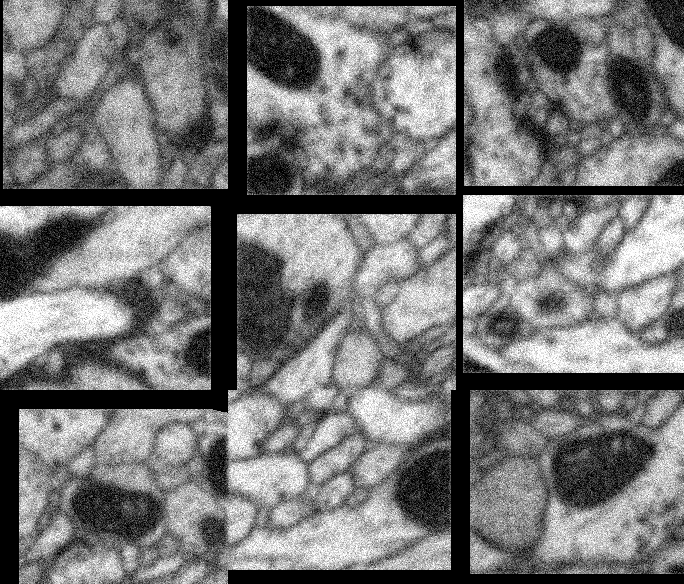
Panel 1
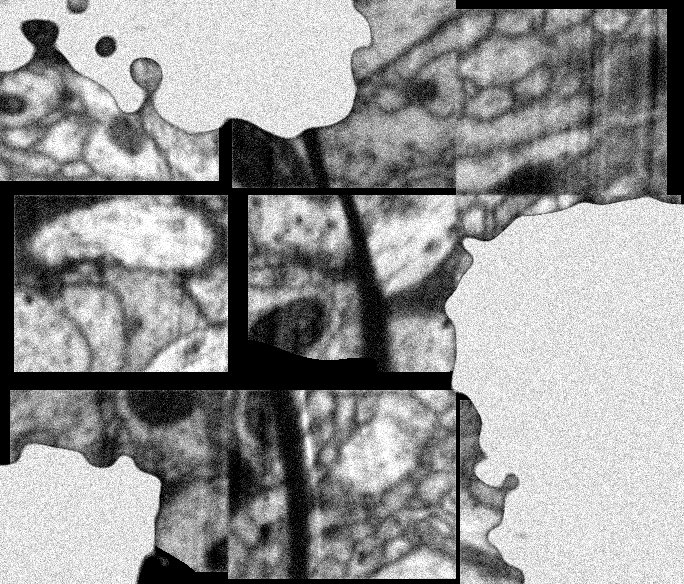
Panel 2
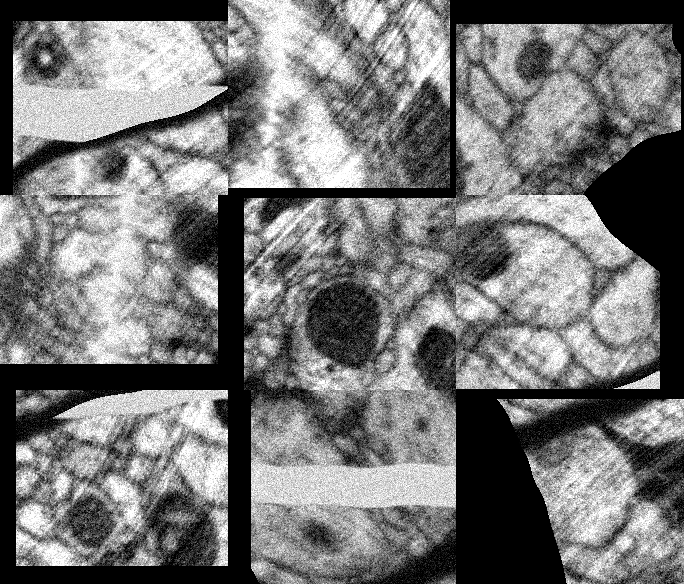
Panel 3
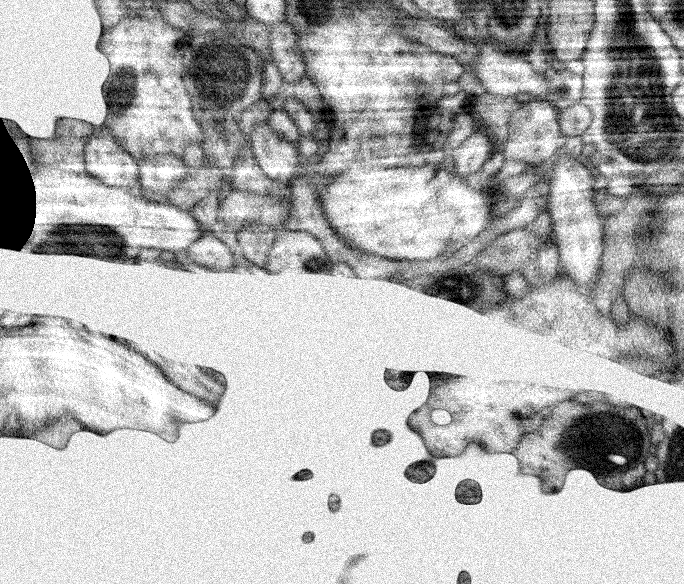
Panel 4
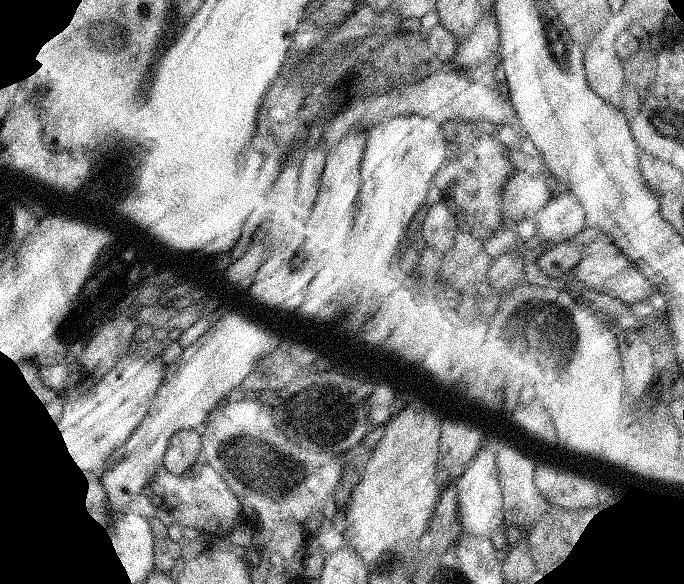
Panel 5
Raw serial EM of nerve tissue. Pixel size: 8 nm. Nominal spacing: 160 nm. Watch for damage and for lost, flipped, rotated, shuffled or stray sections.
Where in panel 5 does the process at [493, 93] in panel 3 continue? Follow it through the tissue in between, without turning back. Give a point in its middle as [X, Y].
[184, 448]

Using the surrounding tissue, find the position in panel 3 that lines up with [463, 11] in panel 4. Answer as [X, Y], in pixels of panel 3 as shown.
[478, 264]

